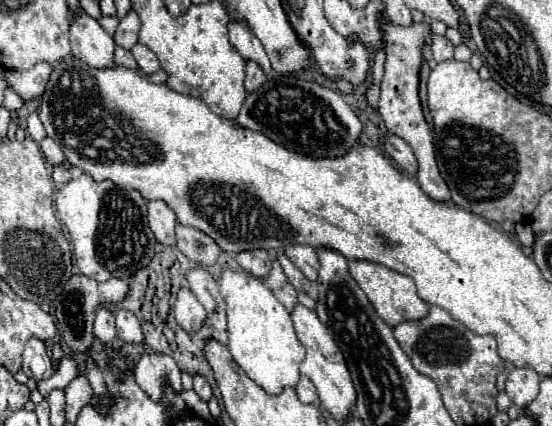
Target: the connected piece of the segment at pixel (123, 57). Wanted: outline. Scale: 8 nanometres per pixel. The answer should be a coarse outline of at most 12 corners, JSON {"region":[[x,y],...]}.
{"region":[[115,48],[115,64],[127,66],[131,70],[139,70],[133,54]]}

